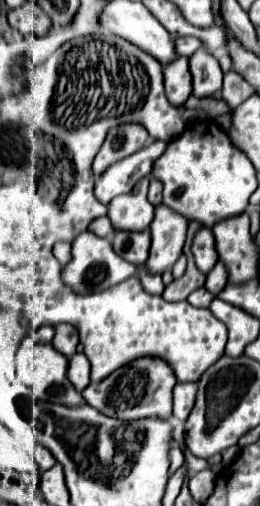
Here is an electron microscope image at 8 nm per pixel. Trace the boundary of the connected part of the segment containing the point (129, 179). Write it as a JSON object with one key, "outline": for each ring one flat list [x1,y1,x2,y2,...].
{"outline":[[153,141,145,149,117,161,117,165,109,167,101,177,95,181,95,197,103,205,109,205,109,201,117,195,129,193,133,185,151,173,153,161,165,151,165,141]]}

